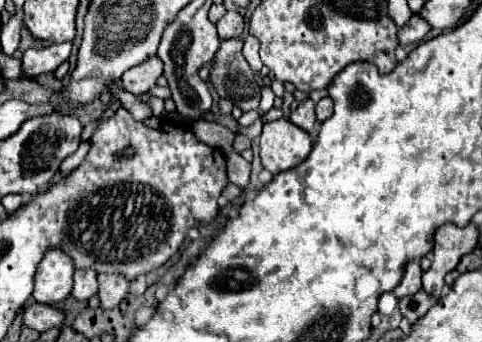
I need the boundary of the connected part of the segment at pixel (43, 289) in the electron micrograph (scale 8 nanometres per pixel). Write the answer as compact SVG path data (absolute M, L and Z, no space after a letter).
M50 248L44 254L44 260L38 266L34 276L34 294L32 298L40 304L60 304L72 290L72 260L62 252Z

